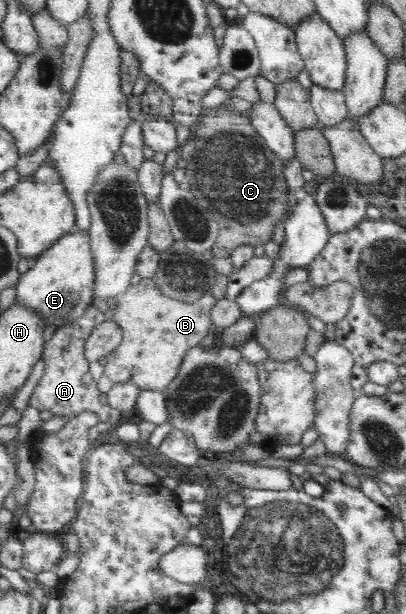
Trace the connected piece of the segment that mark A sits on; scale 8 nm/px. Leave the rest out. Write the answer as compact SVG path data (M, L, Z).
M91 306L85 314L64 327L55 331L48 342L44 344L45 352L42 360L45 370L40 381L36 384L29 400L29 405L37 410L50 410L54 416L63 417L66 422L70 416L77 416L92 410L100 422L115 424L121 418L121 411L113 408L108 403L108 396L99 391L97 381L89 373L89 361L85 356L87 339L91 336L96 326L108 320L108 313L103 313L99 308Z

